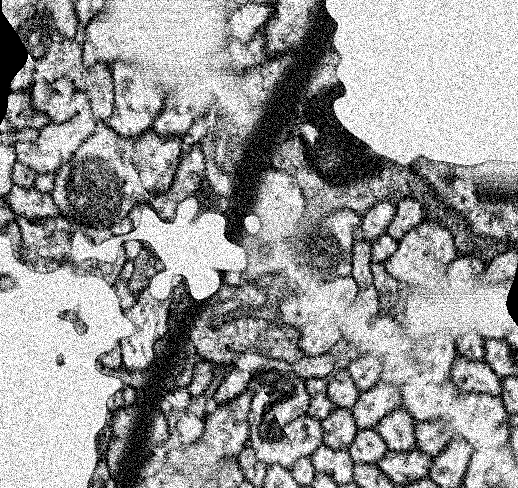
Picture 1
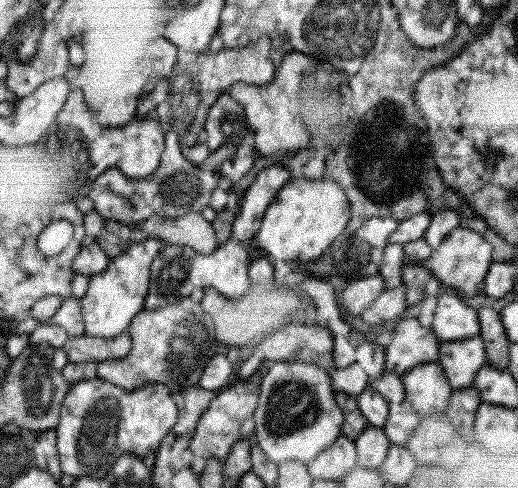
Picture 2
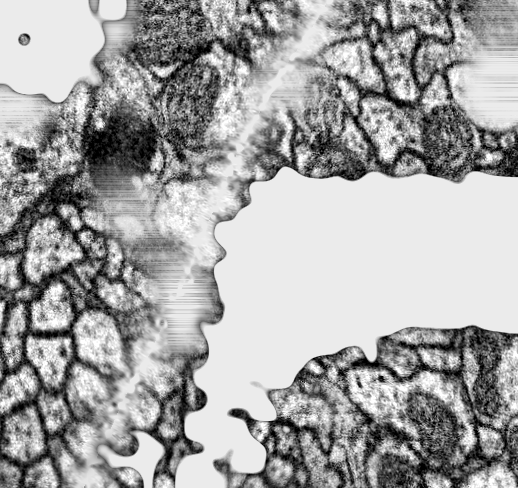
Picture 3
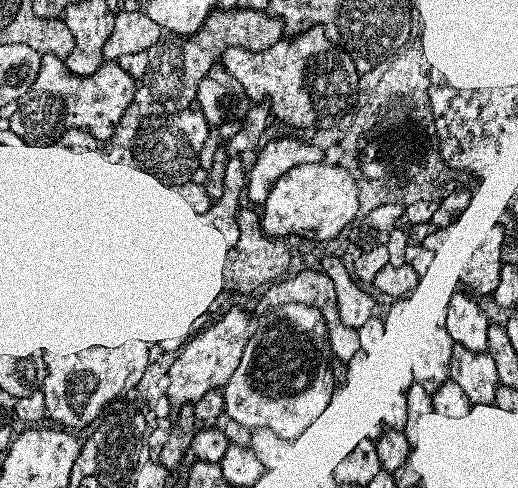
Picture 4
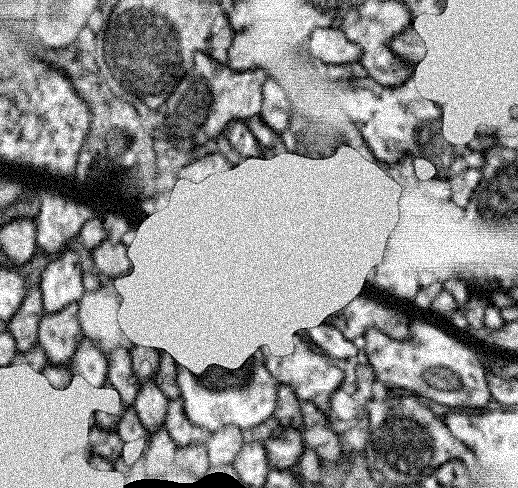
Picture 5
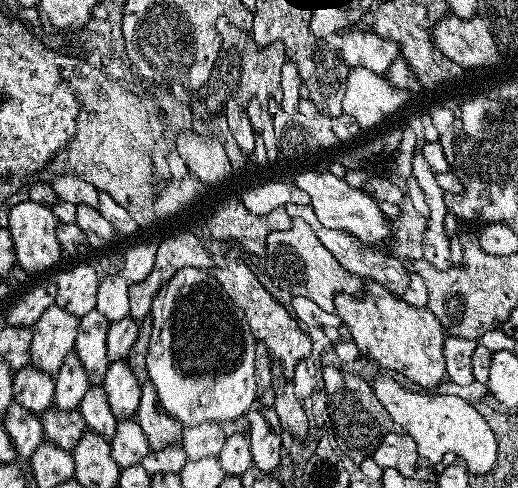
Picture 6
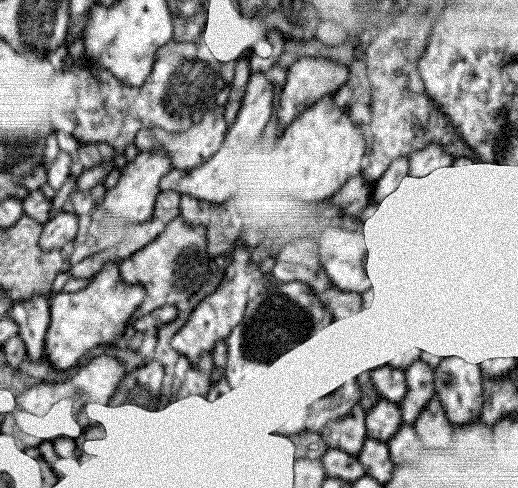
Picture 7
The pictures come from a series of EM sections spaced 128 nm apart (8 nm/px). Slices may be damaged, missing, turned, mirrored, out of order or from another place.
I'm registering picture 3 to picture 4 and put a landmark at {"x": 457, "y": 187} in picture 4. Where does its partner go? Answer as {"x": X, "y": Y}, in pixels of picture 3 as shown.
{"x": 66, "y": 186}

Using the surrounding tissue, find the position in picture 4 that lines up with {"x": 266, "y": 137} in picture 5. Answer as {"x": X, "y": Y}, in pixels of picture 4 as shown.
{"x": 229, "y": 116}

